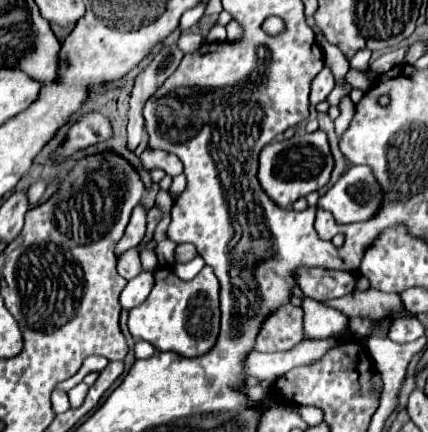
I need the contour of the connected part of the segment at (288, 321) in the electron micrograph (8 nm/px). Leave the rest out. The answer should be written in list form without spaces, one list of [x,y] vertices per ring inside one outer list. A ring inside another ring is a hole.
[[[292,303],[282,305],[260,327],[260,335],[256,337],[254,351],[268,351],[268,353],[290,351],[294,345],[308,339],[304,335],[302,321],[304,321],[302,307],[296,307]]]

